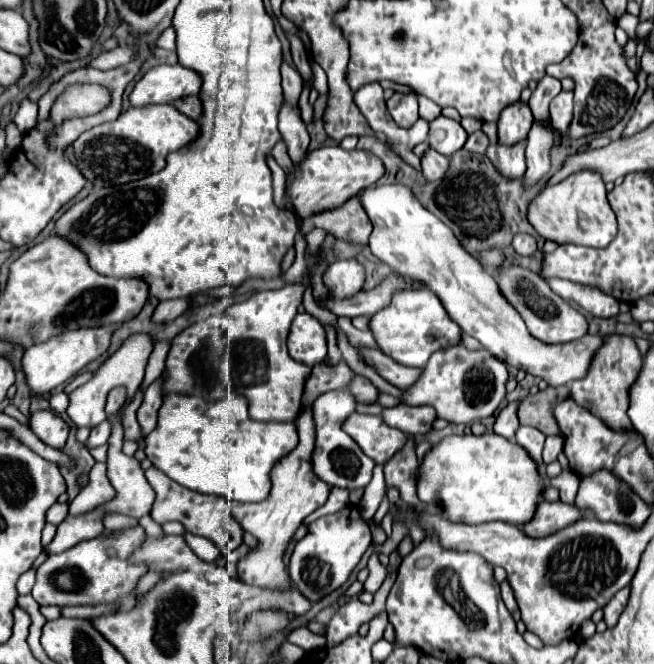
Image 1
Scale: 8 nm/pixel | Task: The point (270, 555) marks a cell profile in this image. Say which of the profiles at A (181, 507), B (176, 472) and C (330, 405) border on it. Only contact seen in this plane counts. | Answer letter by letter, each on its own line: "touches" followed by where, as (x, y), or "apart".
A: touches (234, 518)
B: touches (270, 469)
C: touches (313, 450)

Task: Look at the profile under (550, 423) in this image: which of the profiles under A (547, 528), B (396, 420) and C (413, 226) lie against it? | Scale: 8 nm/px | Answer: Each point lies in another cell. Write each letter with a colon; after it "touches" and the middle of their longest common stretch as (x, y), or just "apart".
A: apart
B: apart
C: touches (558, 385)

